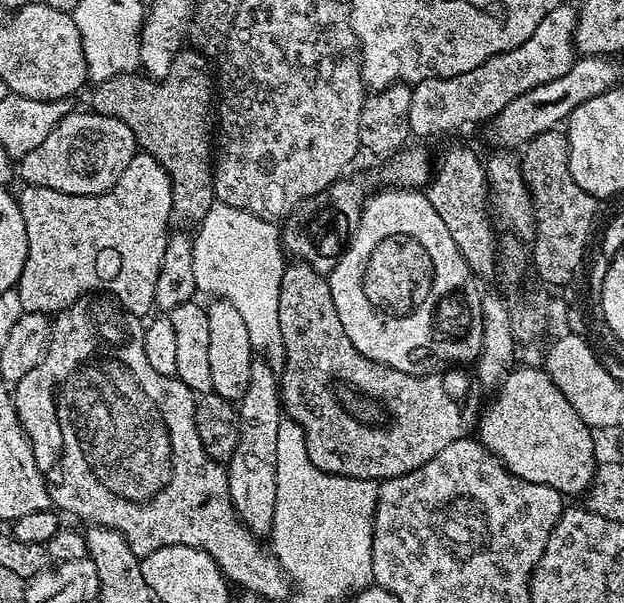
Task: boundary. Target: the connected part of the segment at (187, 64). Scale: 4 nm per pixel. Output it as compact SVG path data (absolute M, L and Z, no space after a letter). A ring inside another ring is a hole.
M182 48L175 55L167 75L160 79L134 71L96 82L93 90L88 90L88 108L95 113L117 117L131 127L138 150L154 157L171 179L173 217L199 223L215 204L215 77L211 69L209 73L209 61L205 58L208 56L193 49Z

